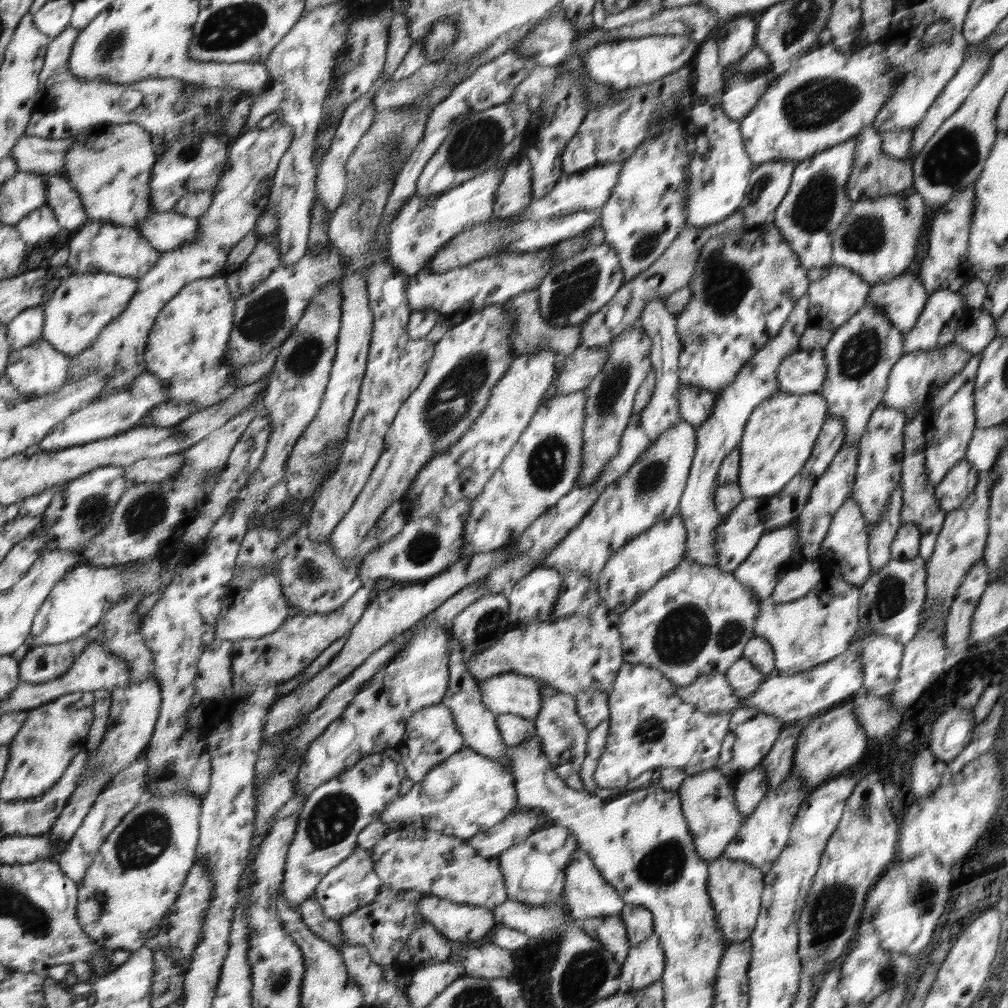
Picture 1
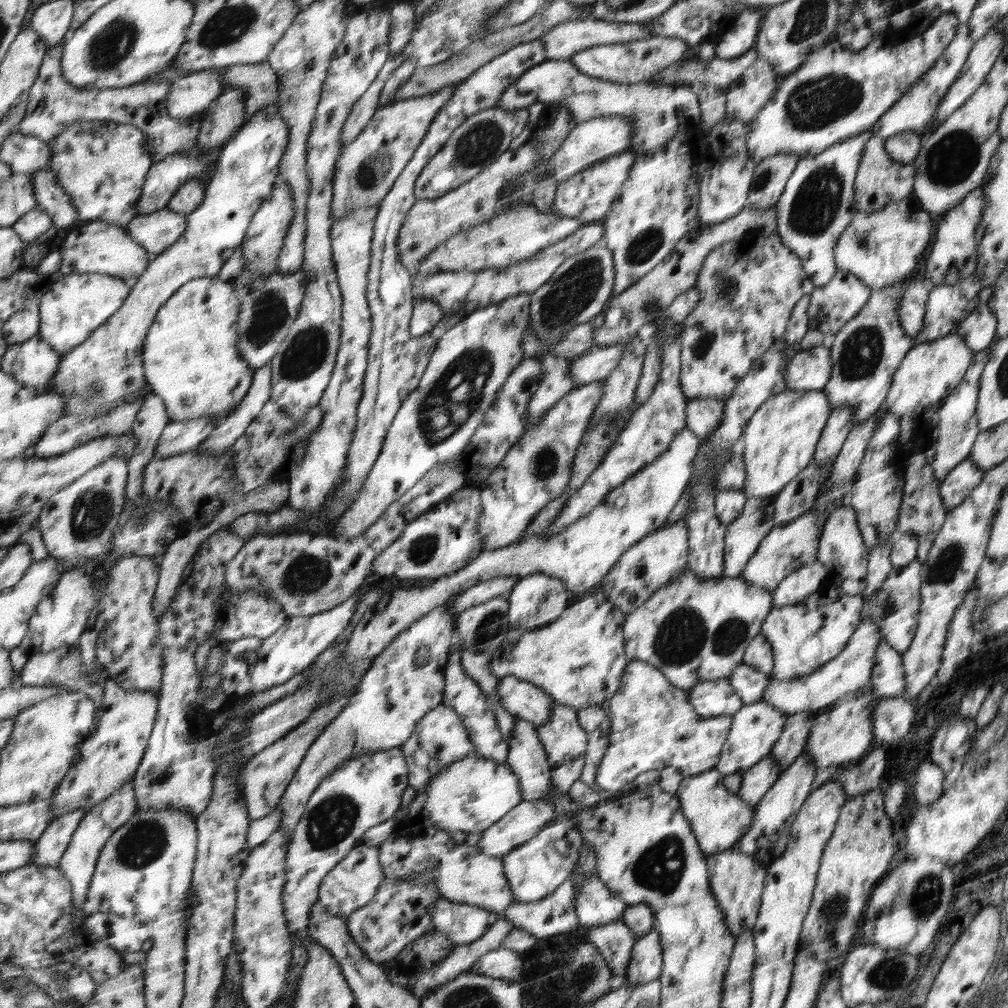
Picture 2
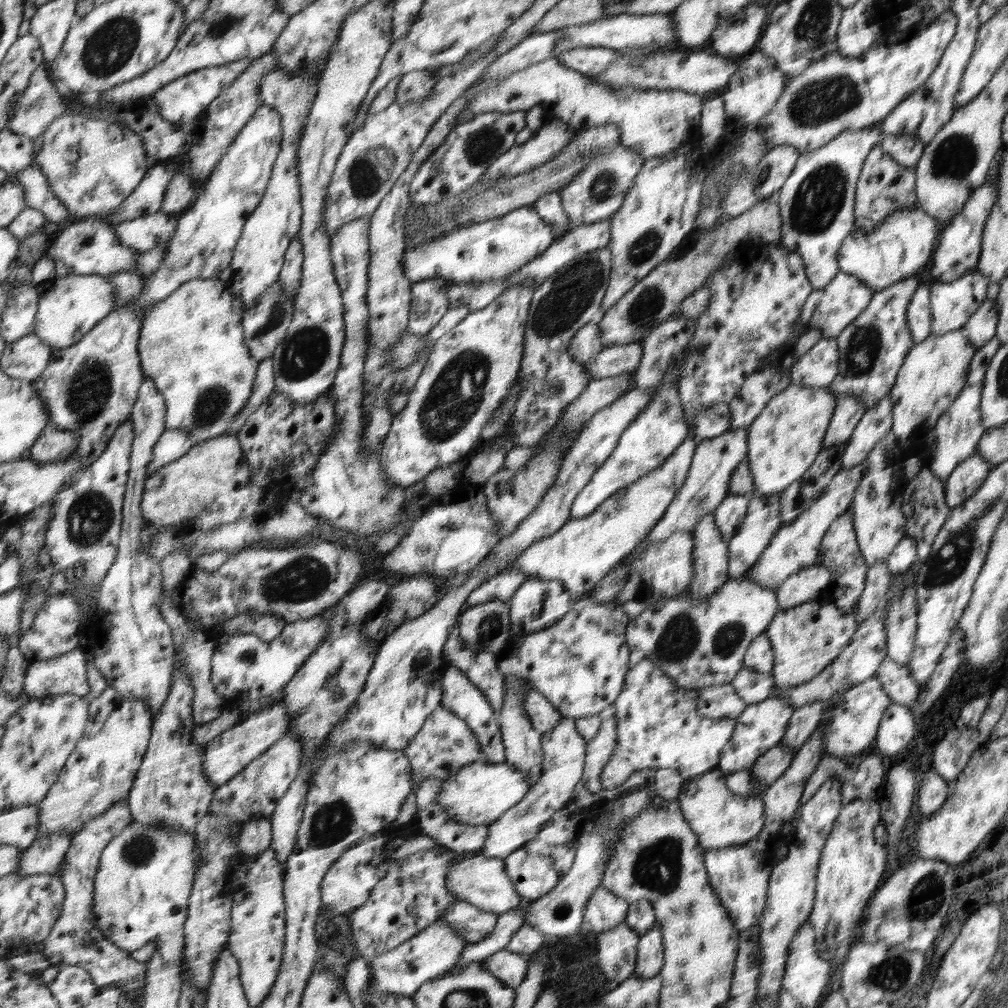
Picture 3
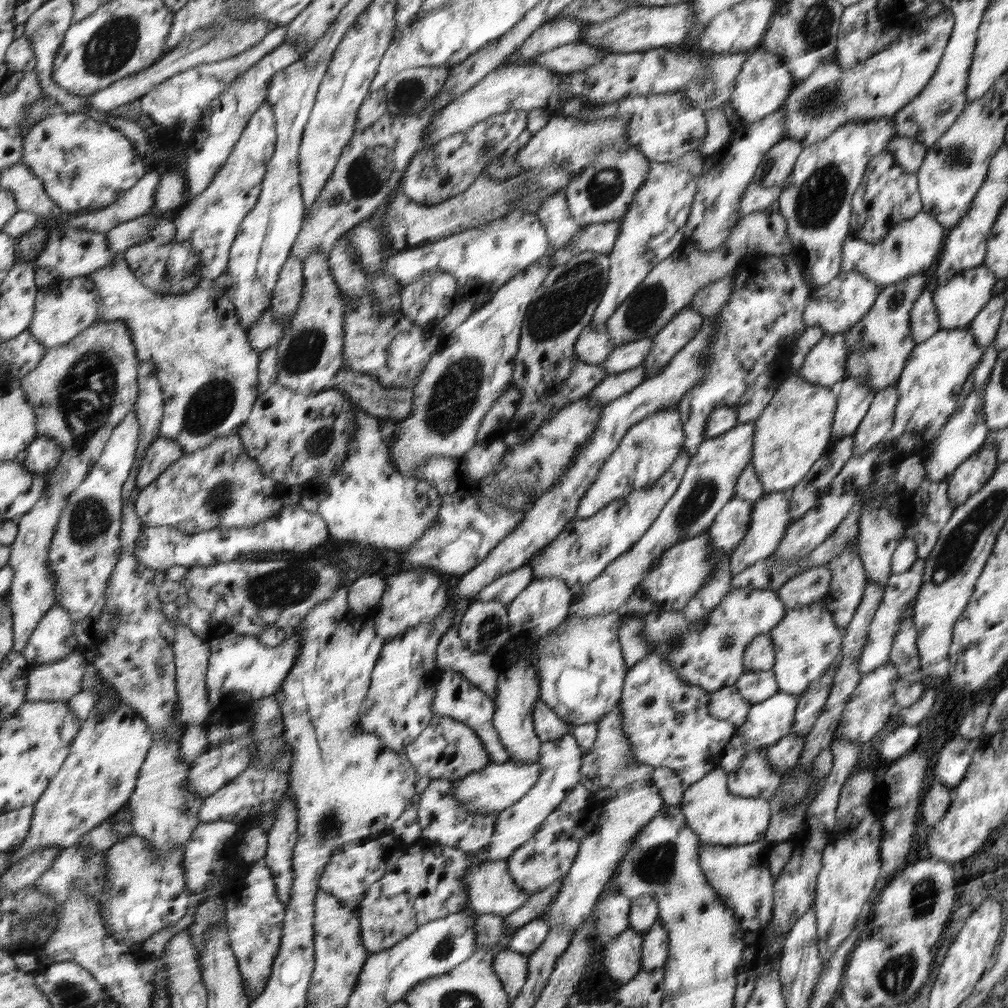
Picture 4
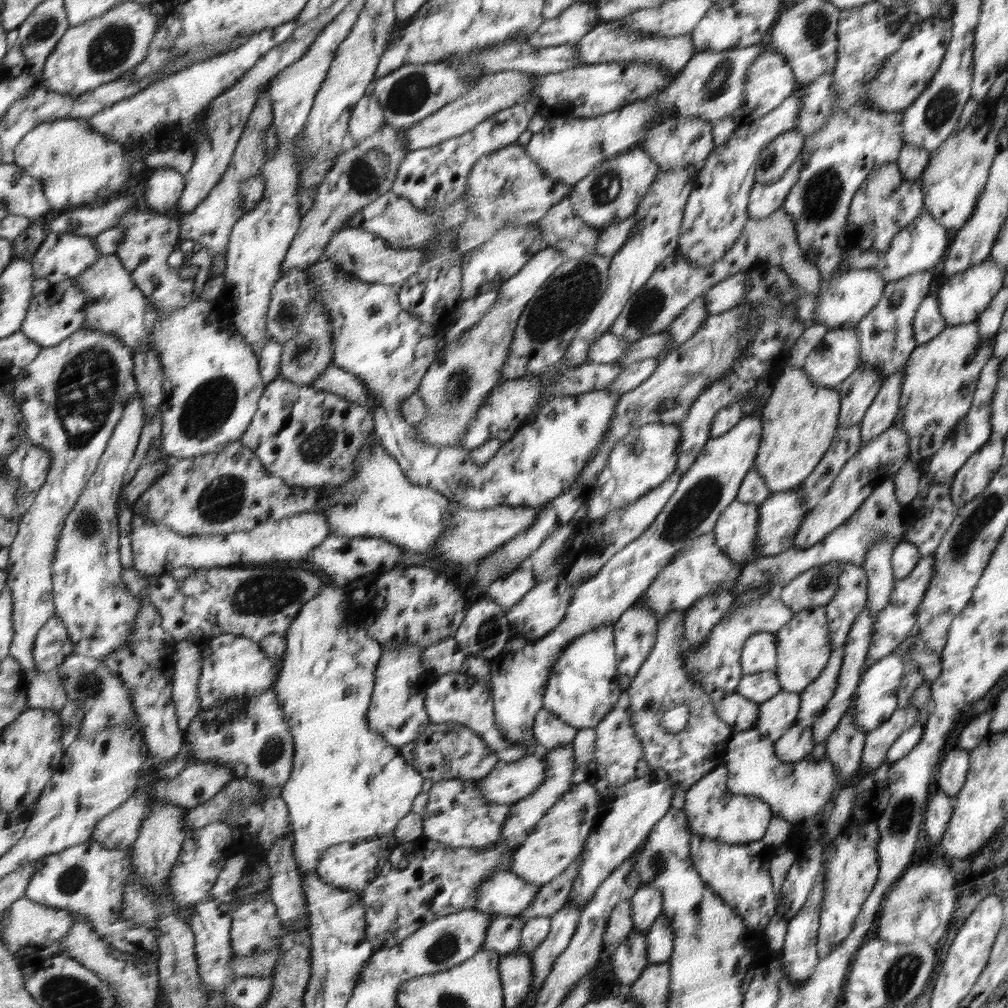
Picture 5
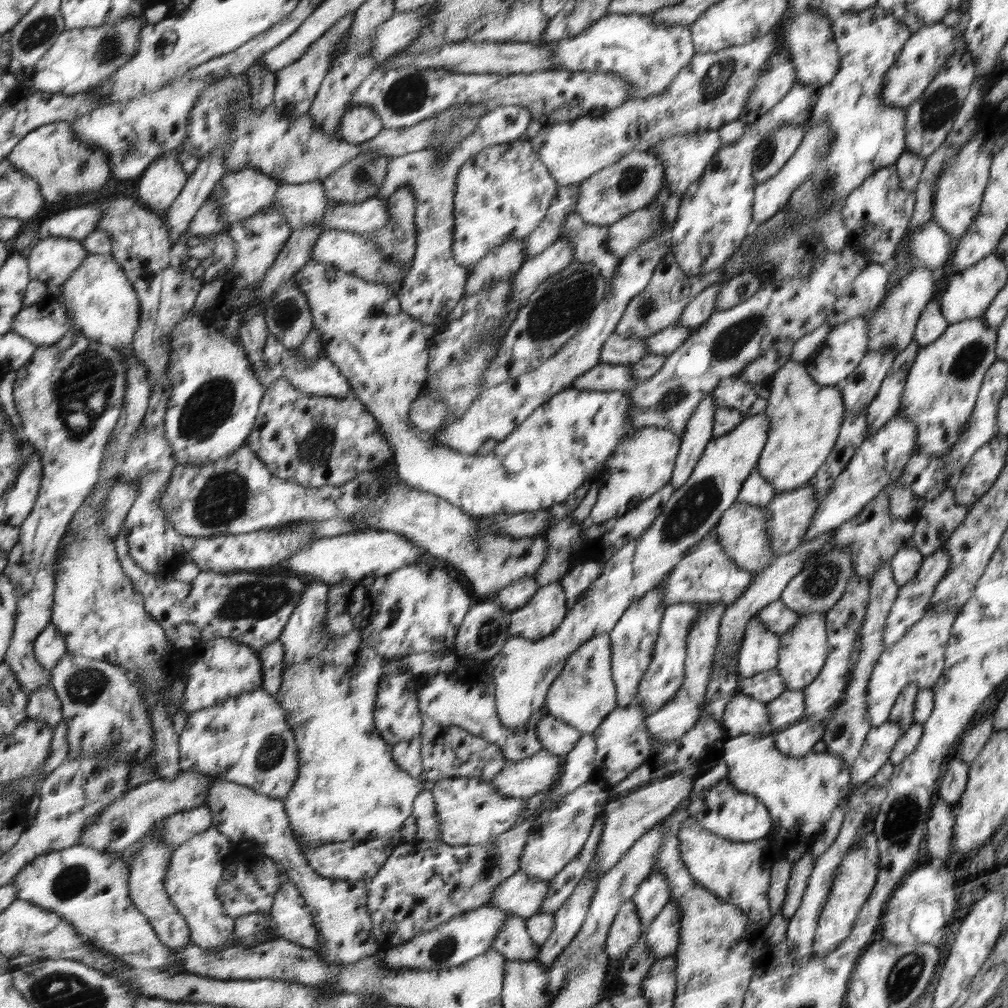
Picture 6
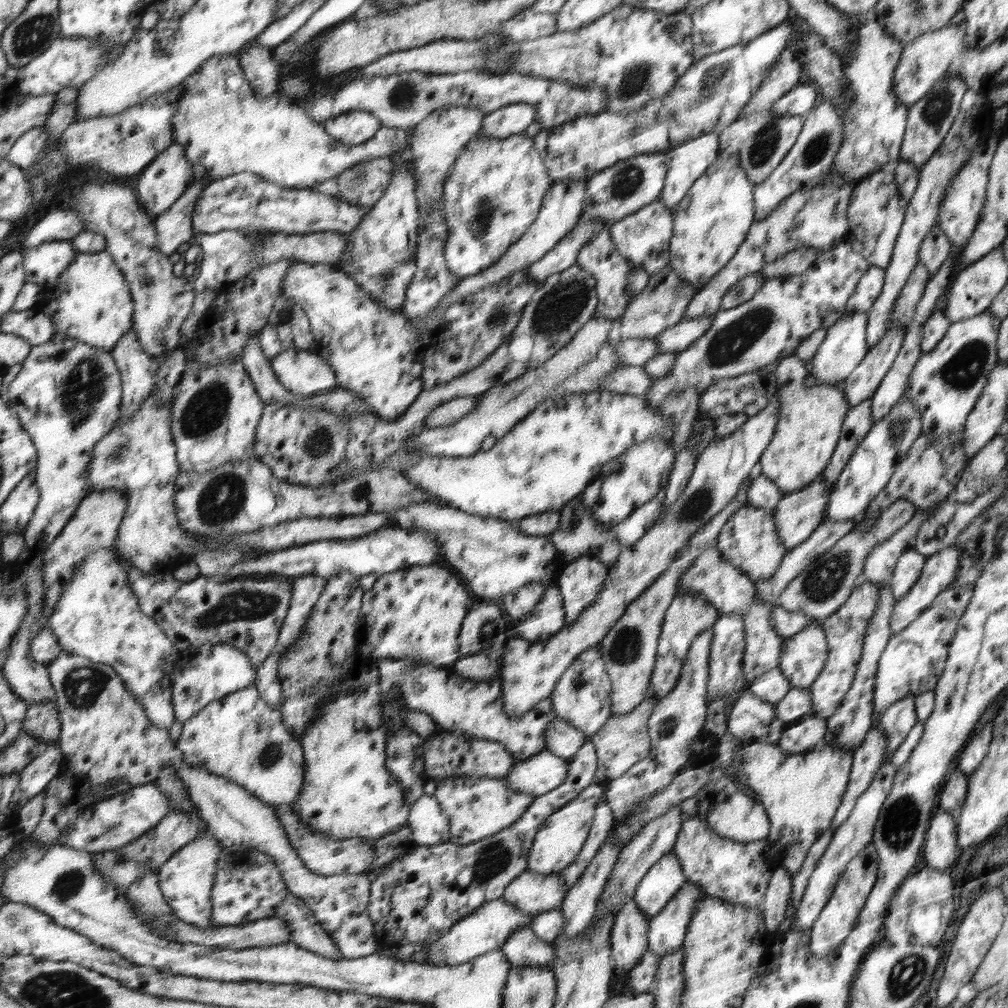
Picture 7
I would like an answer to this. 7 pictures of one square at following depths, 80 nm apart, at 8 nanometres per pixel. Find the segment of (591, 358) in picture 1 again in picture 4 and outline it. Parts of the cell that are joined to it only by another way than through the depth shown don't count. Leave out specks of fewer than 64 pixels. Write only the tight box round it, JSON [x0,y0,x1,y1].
[598,337,653,374]

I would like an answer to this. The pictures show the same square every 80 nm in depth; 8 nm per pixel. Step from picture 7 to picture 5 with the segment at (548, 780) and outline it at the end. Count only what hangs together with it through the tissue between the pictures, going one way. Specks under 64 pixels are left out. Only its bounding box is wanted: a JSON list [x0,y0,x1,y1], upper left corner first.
[475,755,547,805]

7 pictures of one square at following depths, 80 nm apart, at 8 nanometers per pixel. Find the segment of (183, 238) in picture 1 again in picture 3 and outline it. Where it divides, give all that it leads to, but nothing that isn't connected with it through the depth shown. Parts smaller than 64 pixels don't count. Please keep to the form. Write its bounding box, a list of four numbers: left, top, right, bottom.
[116,210,178,251]

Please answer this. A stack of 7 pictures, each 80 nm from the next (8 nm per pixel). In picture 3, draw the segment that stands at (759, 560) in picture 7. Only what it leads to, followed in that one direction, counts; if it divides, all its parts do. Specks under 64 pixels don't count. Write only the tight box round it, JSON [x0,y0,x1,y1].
[714,494,751,543]

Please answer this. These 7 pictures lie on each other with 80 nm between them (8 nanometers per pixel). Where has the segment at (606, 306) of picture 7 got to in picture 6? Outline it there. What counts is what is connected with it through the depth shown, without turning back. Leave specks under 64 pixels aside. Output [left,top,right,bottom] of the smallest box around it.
[560,210,621,285]

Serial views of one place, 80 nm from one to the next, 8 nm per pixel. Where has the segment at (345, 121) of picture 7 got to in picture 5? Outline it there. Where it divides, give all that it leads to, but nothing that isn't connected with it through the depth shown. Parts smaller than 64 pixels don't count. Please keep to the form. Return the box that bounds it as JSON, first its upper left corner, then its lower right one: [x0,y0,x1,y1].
[348,95,384,142]

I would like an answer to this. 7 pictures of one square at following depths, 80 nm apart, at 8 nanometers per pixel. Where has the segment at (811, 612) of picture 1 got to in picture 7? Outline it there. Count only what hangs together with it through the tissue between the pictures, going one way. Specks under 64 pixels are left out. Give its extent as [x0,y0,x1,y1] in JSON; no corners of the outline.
[777,619,830,689]

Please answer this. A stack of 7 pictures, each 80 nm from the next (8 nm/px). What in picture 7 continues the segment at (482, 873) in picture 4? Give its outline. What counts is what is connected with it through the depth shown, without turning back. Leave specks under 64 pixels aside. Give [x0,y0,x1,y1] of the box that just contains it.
[501,870,567,916]

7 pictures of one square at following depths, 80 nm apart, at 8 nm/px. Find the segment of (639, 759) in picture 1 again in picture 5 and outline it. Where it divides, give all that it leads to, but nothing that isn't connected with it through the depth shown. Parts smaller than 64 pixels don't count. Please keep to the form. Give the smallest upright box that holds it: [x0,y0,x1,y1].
[627,609,735,789]

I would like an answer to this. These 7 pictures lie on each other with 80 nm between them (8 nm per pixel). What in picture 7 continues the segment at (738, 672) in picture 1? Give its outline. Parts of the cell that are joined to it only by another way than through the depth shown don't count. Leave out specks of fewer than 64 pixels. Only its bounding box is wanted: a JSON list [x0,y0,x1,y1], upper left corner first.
[746,667,791,705]

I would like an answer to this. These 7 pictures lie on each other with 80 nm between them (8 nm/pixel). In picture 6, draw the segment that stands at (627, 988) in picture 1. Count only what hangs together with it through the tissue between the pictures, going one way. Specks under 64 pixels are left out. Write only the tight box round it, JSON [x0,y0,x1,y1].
[643,902,680,960]

